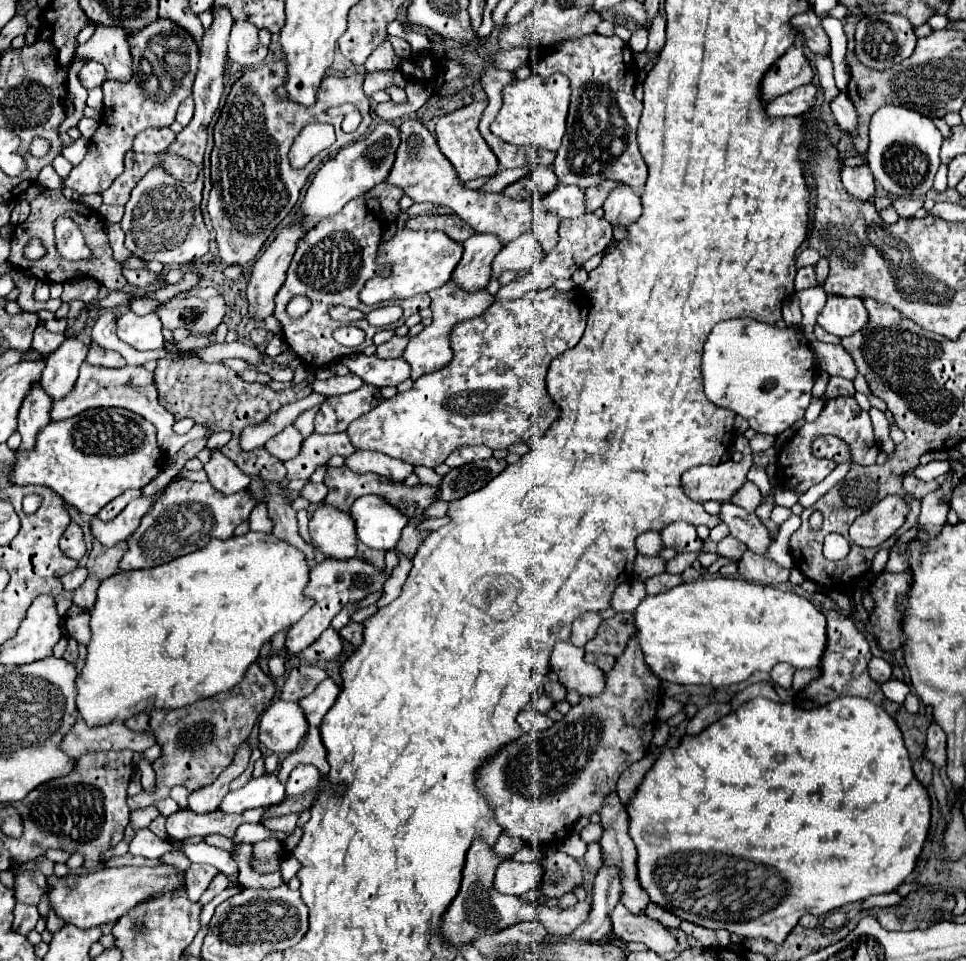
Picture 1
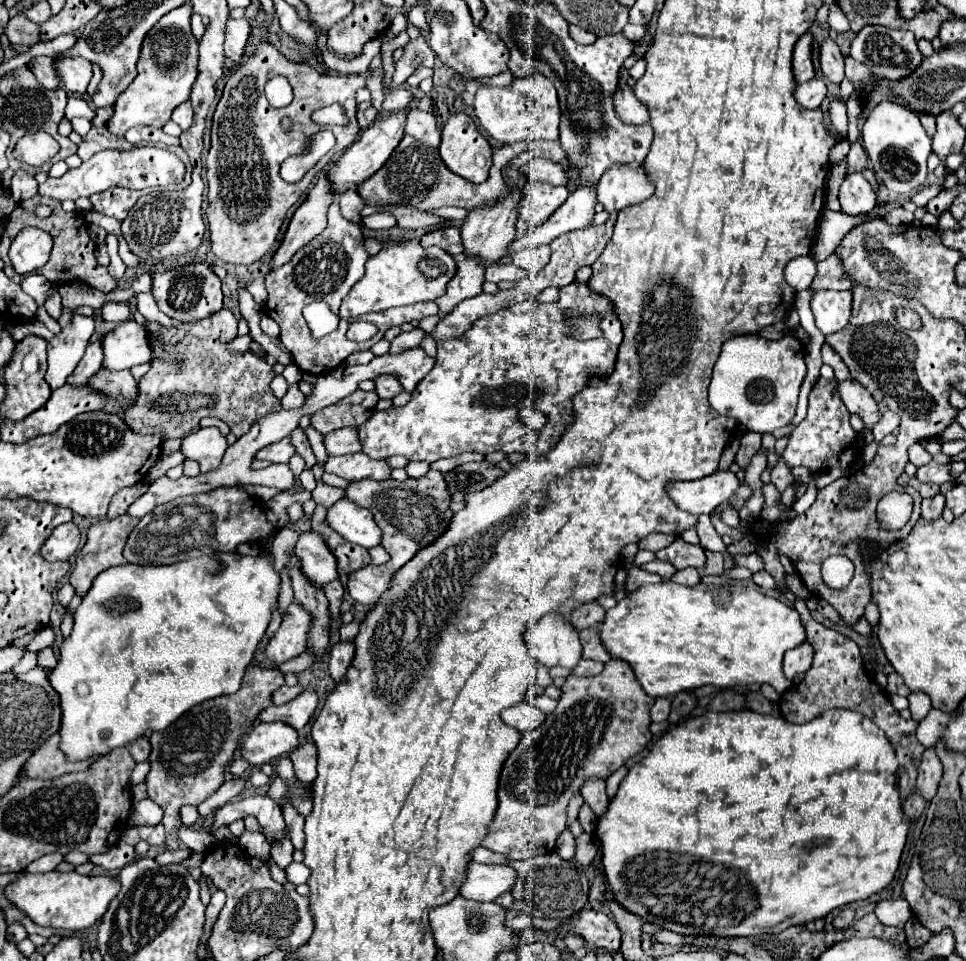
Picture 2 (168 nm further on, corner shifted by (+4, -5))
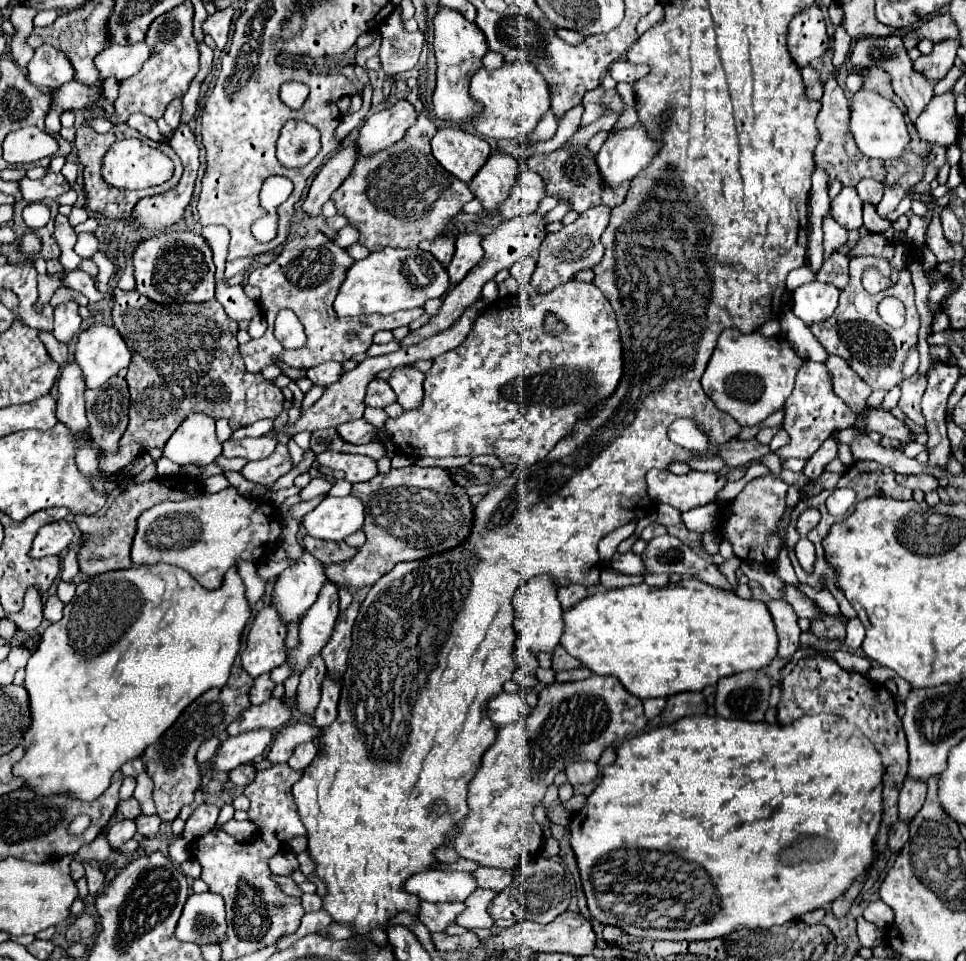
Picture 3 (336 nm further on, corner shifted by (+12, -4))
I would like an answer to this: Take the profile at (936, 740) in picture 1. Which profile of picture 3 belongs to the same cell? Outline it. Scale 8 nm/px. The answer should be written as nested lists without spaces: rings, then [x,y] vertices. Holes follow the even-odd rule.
[[[906,780],[900,790],[900,800],[898,800],[900,820],[910,822],[920,812],[924,798],[926,798],[926,782]]]

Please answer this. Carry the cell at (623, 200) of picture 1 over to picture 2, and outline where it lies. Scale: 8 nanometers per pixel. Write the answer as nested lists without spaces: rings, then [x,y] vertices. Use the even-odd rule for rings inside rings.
[[[612,167],[608,169],[596,185],[598,201],[608,213],[618,213],[624,207],[632,207],[650,199],[654,185],[644,169]]]

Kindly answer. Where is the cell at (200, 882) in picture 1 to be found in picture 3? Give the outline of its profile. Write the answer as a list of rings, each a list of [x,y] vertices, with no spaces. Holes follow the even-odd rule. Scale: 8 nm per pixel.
[[[194,858],[182,862],[182,864],[180,864],[180,870],[182,870],[186,876],[190,876],[190,878],[200,878],[200,872],[202,872],[200,864],[198,864]]]

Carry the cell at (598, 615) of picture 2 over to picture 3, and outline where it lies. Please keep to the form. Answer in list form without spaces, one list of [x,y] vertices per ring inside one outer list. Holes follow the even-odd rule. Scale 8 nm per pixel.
[[[568,584],[568,586],[558,588],[558,600],[560,600],[560,604],[562,604],[562,608],[564,608],[564,610],[572,608],[576,602],[584,600],[586,596],[588,596],[588,592],[586,592],[586,588],[584,588],[584,586]]]

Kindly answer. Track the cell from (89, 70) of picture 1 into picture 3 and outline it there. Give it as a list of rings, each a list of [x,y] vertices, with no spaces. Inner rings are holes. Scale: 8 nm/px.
[[[40,46],[34,52],[34,58],[28,62],[28,80],[38,88],[52,88],[70,82],[74,78],[72,64],[68,58],[52,48],[52,46]]]

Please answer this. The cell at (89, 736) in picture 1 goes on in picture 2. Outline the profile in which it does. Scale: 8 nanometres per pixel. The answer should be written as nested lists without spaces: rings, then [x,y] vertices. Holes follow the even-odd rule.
[[[52,735],[46,739],[44,745],[40,745],[32,759],[26,761],[22,775],[28,779],[54,779],[64,773],[72,771],[84,771],[88,765],[92,765],[96,759],[84,759],[84,763],[68,763],[66,755],[60,751],[60,735]]]

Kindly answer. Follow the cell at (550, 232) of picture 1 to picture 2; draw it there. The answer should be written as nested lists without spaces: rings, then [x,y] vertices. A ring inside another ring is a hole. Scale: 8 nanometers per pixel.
[[[540,245],[536,249],[520,249],[516,255],[512,255],[512,263],[516,267],[526,269],[528,273],[538,273],[540,269],[544,269],[548,259],[550,259],[548,245]]]

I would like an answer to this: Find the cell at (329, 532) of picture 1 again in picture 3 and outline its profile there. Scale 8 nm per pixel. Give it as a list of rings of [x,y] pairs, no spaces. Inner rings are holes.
[[[304,552],[296,564],[288,566],[276,580],[272,590],[272,606],[280,614],[284,626],[300,622],[306,610],[316,602],[326,576],[322,562]]]

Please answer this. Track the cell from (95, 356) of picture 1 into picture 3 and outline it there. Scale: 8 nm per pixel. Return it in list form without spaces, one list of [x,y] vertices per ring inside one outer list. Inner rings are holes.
[[[112,376],[104,386],[96,388],[96,390],[86,390],[86,416],[90,420],[90,436],[94,440],[96,446],[100,446],[100,450],[104,452],[116,452],[118,450],[118,442],[128,426],[128,386],[126,380],[120,376]]]

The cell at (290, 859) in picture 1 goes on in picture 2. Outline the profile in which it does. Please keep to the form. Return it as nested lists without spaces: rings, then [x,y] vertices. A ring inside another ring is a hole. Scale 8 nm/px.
[[[290,863],[286,867],[286,879],[294,885],[300,885],[300,883],[306,883],[310,877],[310,869],[304,865],[304,863]]]

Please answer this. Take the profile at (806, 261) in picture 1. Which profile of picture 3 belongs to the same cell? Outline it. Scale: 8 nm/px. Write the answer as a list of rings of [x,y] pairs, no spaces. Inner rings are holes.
[[[802,266],[802,268],[796,268],[796,270],[792,270],[792,272],[788,274],[788,278],[786,278],[786,288],[788,288],[788,290],[796,290],[800,284],[806,284],[806,282],[812,282],[812,280],[816,280],[816,278],[814,278],[814,272],[812,272],[808,266]]]

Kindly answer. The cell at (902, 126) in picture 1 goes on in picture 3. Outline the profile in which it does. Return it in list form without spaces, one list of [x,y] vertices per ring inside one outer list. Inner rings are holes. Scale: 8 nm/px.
[[[860,90],[852,96],[850,132],[862,154],[870,158],[882,158],[884,162],[898,160],[908,144],[908,130],[906,130],[906,120],[902,110],[892,100],[882,98],[878,92],[872,90]]]

